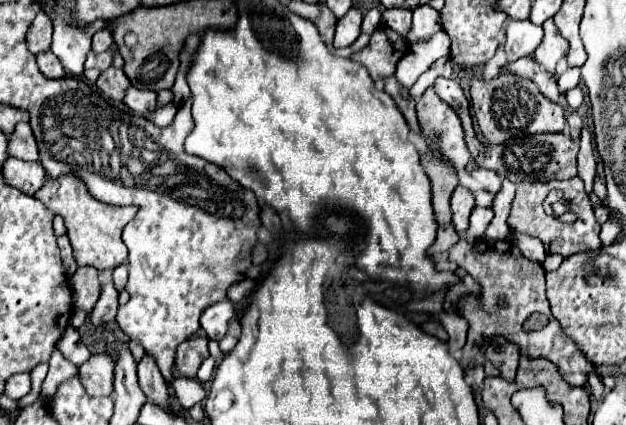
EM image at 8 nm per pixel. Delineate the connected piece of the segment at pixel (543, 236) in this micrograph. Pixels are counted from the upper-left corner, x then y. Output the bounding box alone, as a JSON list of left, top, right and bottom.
[509,178,601,258]

